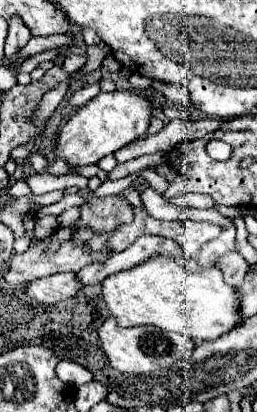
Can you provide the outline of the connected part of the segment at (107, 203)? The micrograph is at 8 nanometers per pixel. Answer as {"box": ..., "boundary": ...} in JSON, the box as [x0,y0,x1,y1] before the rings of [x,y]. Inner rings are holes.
{"box":[76,188,132,262],"boundary":[[[88,188],[80,190],[78,194],[88,198],[88,204],[82,206],[82,216],[78,218],[76,226],[90,226],[96,232],[96,236],[90,240],[90,248],[94,260],[102,262],[110,256],[106,252],[106,234],[132,220],[132,206],[120,196],[106,196],[100,200]]]}

